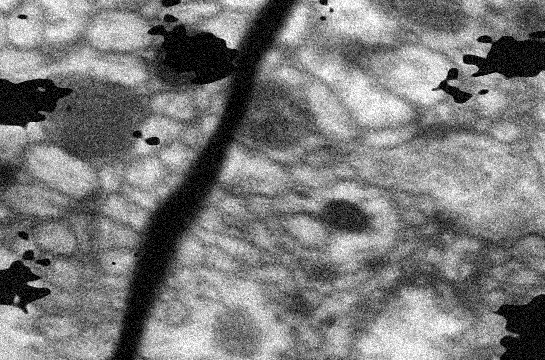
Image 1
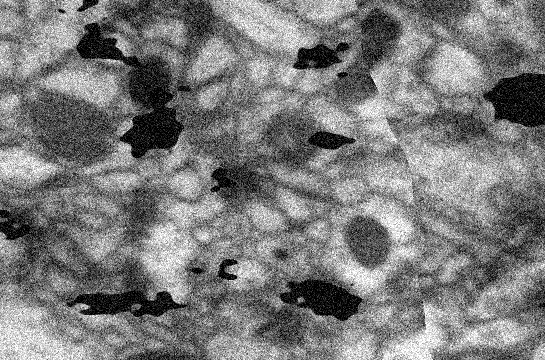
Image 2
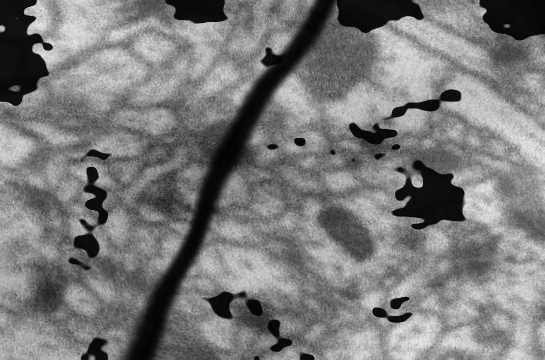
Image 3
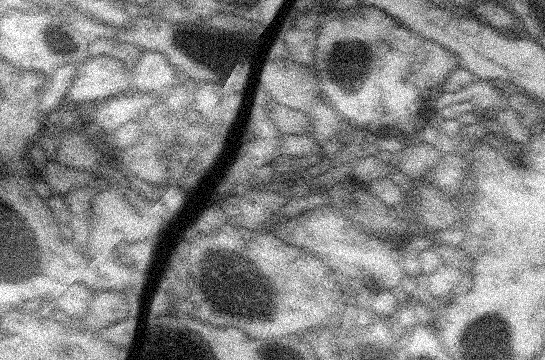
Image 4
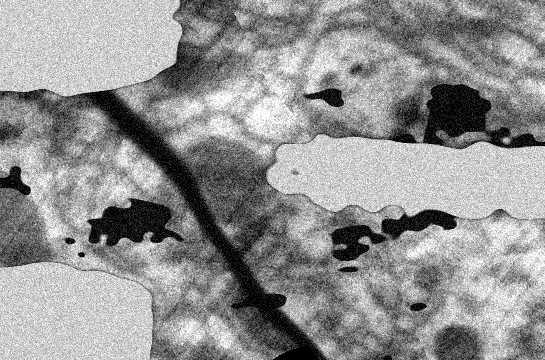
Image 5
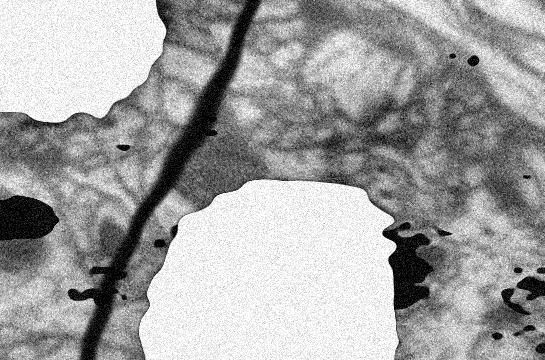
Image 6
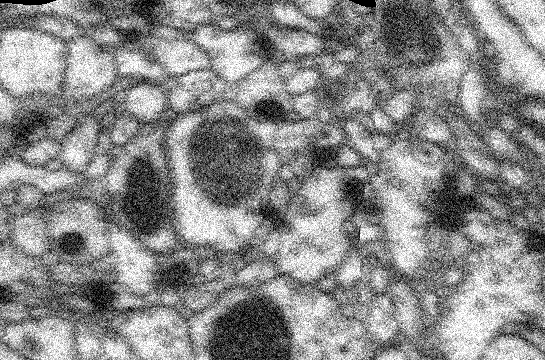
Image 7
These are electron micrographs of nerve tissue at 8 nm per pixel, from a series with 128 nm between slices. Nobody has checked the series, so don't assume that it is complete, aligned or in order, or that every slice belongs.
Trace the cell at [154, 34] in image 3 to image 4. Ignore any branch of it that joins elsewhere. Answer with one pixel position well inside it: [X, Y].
[153, 74]

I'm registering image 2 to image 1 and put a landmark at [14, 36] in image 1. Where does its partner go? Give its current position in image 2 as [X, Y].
[0, 52]

